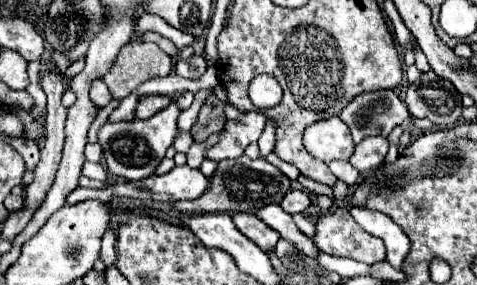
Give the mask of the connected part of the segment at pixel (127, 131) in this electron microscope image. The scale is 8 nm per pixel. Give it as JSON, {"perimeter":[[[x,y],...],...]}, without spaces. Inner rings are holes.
{"perimeter":[[[172,100],[168,108],[160,110],[148,120],[104,124],[98,132],[98,142],[104,150],[108,172],[126,180],[144,180],[146,176],[152,176],[156,166],[162,162],[166,150],[178,136],[178,126],[176,126],[178,116],[180,116],[180,106],[176,100]]]}

